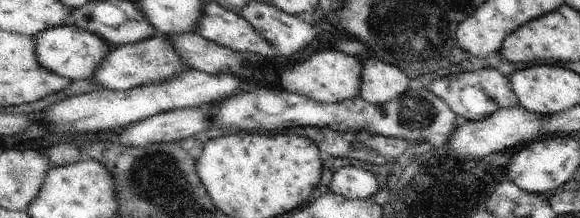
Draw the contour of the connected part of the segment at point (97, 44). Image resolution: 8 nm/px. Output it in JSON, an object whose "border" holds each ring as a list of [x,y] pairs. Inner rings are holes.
{"border":[[[66,24],[45,29],[33,35],[31,39],[35,41],[37,63],[45,67],[49,73],[61,75],[63,79],[73,82],[91,79],[93,73],[98,71],[101,63],[105,61],[105,55],[109,55],[109,51],[113,48],[107,45],[99,35]]]}

